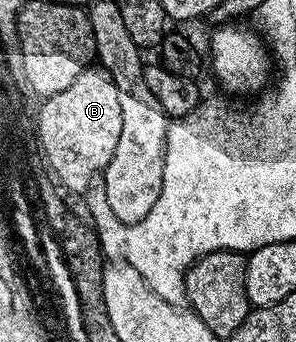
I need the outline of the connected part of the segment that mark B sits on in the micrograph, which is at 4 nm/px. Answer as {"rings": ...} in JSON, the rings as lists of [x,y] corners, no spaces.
{"rings":[[[88,67],[80,75],[76,75],[76,80],[69,87],[64,87],[64,91],[56,91],[56,95],[45,98],[41,104],[42,110],[38,115],[36,113],[37,141],[41,146],[45,164],[56,178],[57,184],[67,194],[82,193],[105,173],[116,151],[116,143],[120,143],[120,127],[122,126],[120,91],[116,91],[116,83],[105,69]]]}

